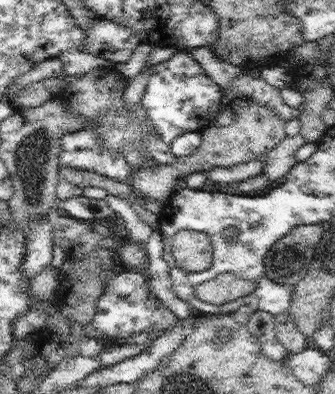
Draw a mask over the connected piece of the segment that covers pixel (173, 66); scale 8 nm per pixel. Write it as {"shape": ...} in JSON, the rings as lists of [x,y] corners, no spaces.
{"shape":[[[177,50],[167,61],[154,66],[141,104],[145,107],[149,120],[154,124],[155,133],[169,145],[179,135],[187,132],[202,132],[209,128],[222,110],[222,88],[202,69],[191,53]]]}

